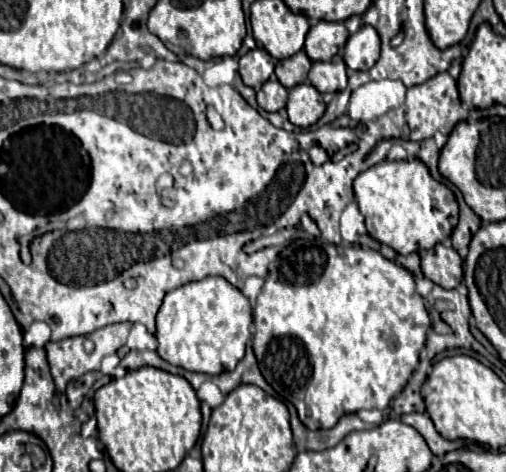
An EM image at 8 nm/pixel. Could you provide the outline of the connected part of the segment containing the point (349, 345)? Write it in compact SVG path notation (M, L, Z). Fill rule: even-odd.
M294 239L288 247L282 249L282 253L278 255L278 259L274 263L270 263L268 269L268 279L264 281L264 287L256 299L254 305L254 353L260 365L260 371L264 375L264 379L272 385L272 389L286 401L290 401L296 411L300 421L308 427L308 429L330 429L332 425L336 425L336 421L346 415L346 413L356 413L360 409L386 409L390 405L390 401L404 389L404 385L408 383L410 375L414 373L418 359L420 359L420 351L426 343L426 333L430 329L430 315L426 311L424 299L416 293L416 283L412 273L394 263L384 259L378 251L374 249L362 249L362 247L340 247L340 245L328 245L322 243L318 239Z

